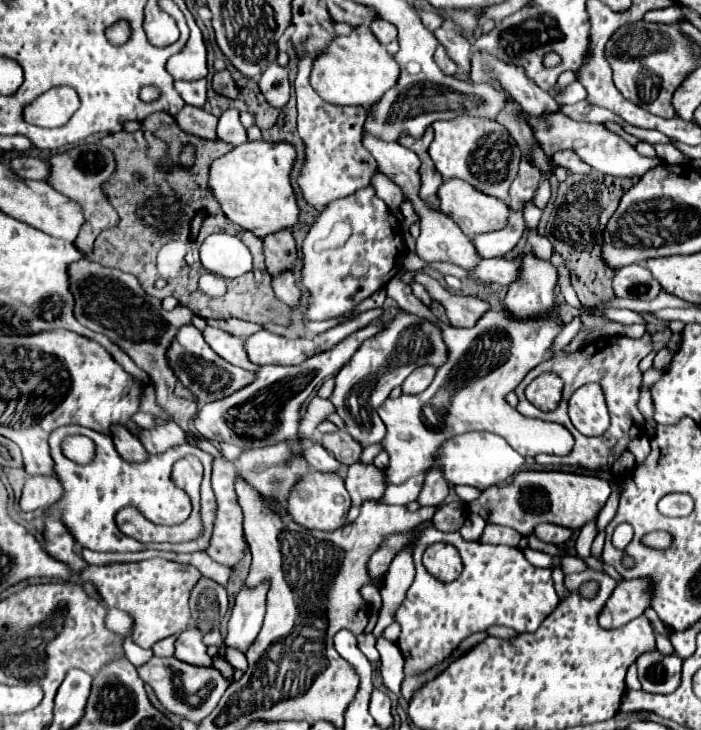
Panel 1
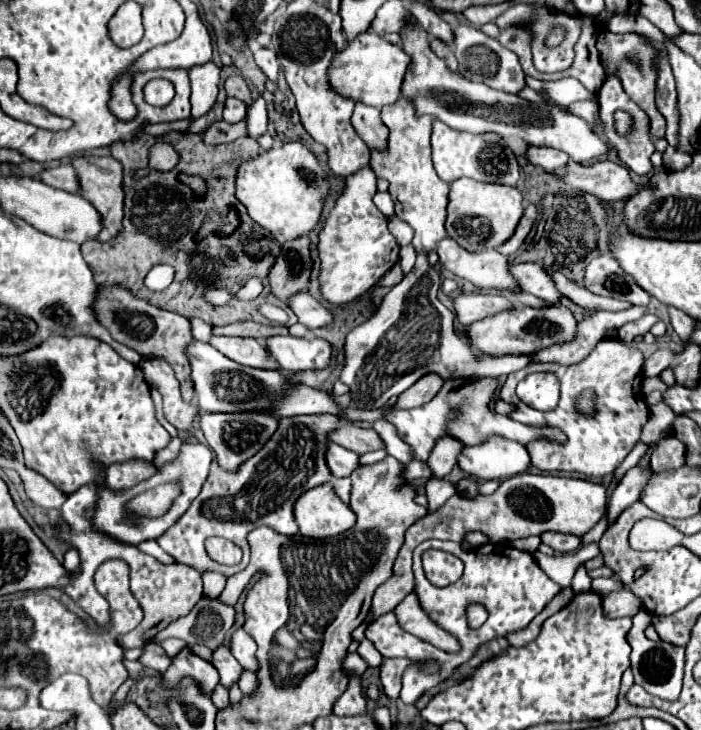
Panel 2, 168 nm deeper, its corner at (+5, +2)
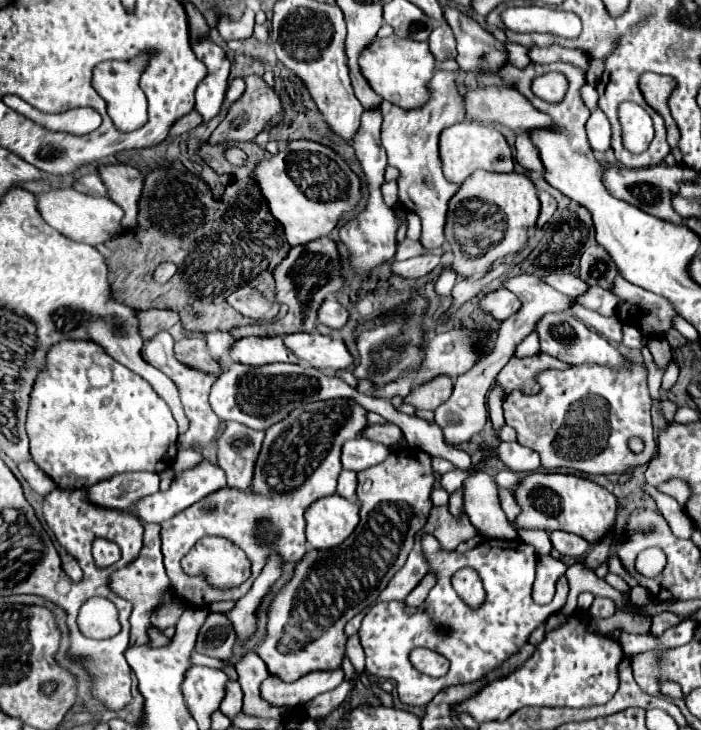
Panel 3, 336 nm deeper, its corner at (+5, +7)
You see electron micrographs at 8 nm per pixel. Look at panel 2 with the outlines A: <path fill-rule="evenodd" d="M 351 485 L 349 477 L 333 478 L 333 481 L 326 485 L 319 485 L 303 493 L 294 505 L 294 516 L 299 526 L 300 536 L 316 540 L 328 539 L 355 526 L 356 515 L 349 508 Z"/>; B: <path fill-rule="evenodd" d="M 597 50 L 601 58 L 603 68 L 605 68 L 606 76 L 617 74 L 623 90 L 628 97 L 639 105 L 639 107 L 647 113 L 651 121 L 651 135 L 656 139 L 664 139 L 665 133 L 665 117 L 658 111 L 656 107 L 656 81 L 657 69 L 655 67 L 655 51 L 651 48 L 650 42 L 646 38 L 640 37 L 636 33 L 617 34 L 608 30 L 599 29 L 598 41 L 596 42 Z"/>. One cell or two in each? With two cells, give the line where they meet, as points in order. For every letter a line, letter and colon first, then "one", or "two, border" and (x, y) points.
A: two, border (331, 482), (330, 485), (334, 492), (348, 506)
B: one

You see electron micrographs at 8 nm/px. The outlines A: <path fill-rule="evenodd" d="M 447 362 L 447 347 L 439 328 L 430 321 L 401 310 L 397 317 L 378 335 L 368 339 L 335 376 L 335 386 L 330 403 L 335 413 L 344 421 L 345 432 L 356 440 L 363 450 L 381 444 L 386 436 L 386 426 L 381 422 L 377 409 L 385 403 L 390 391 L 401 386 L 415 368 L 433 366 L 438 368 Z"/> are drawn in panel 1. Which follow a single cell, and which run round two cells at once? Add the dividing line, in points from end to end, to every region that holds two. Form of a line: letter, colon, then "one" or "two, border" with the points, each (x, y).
A: one

